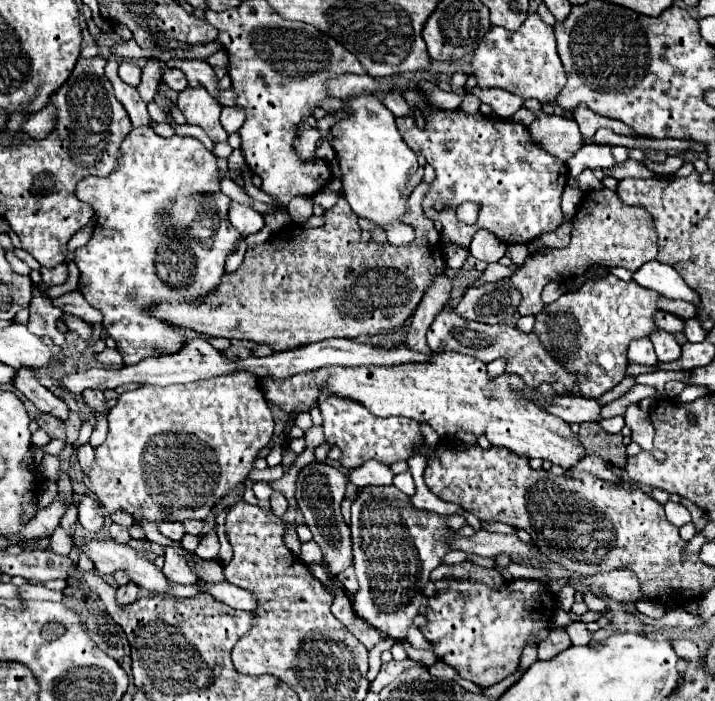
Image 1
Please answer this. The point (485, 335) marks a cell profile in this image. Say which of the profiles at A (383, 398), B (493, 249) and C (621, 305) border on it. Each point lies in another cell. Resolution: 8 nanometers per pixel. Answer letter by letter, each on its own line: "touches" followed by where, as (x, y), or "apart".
A: touches (462, 353)
B: apart
C: touches (556, 361)

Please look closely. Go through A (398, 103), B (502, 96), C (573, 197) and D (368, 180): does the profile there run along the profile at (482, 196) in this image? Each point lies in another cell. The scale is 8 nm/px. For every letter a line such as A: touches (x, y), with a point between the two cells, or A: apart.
A: touches (406, 101)
B: touches (500, 117)
C: touches (560, 203)
D: touches (403, 138)

